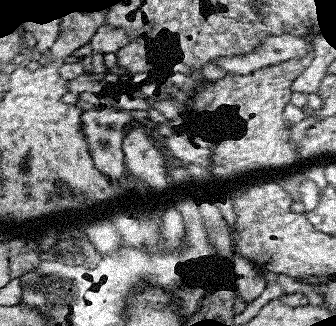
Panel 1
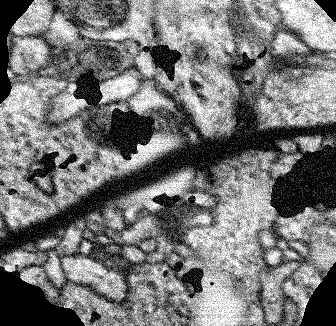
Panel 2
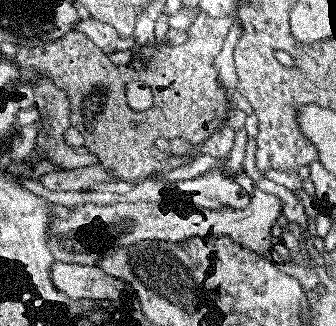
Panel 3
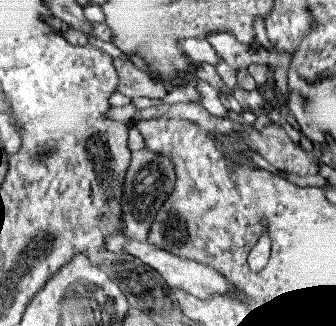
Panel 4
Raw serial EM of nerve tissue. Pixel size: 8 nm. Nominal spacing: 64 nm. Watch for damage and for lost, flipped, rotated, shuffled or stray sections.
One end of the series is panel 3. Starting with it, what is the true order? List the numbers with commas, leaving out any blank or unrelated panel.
3, 1, 2, 4

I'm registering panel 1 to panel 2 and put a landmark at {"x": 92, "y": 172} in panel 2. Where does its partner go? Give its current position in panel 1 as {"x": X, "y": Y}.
{"x": 84, "y": 188}

